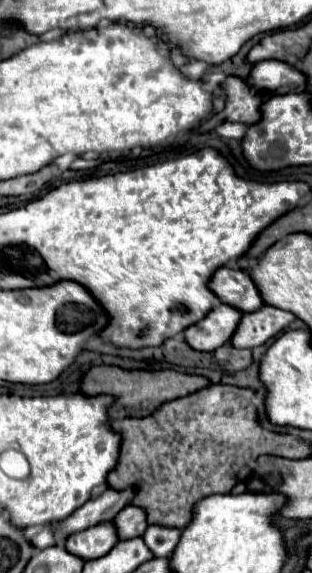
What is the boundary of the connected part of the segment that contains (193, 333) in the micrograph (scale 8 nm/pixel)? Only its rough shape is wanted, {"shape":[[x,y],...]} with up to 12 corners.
{"shape":[[214,303],[206,319],[184,331],[196,351],[214,351],[232,337],[240,311]]}

